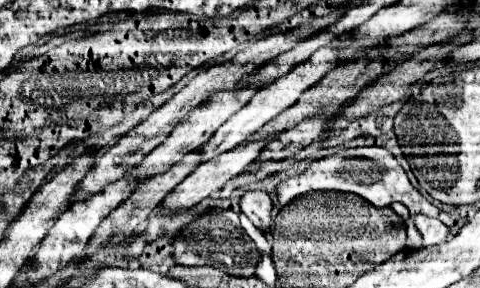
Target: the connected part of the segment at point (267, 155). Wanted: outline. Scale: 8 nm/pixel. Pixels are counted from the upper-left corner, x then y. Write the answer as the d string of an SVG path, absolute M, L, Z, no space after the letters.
M311 117L311 119L303 119L297 127L281 133L279 137L271 139L269 147L263 147L261 155L257 161L253 161L253 165L249 165L245 169L245 173L255 173L259 171L263 161L283 161L283 159L291 159L289 155L293 155L295 151L299 151L301 147L311 145L313 141L319 139L319 135L323 133L325 125L331 121L333 117Z

